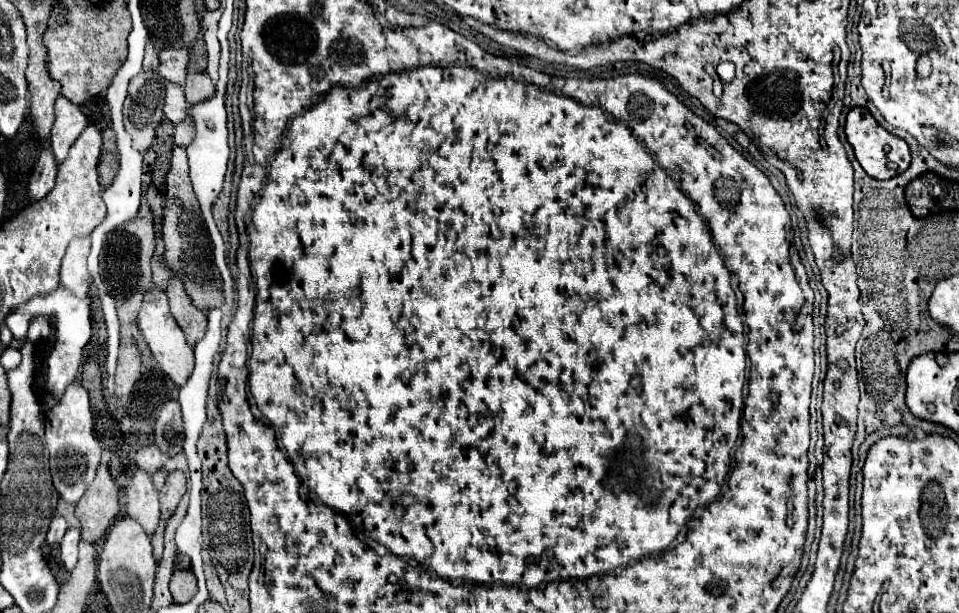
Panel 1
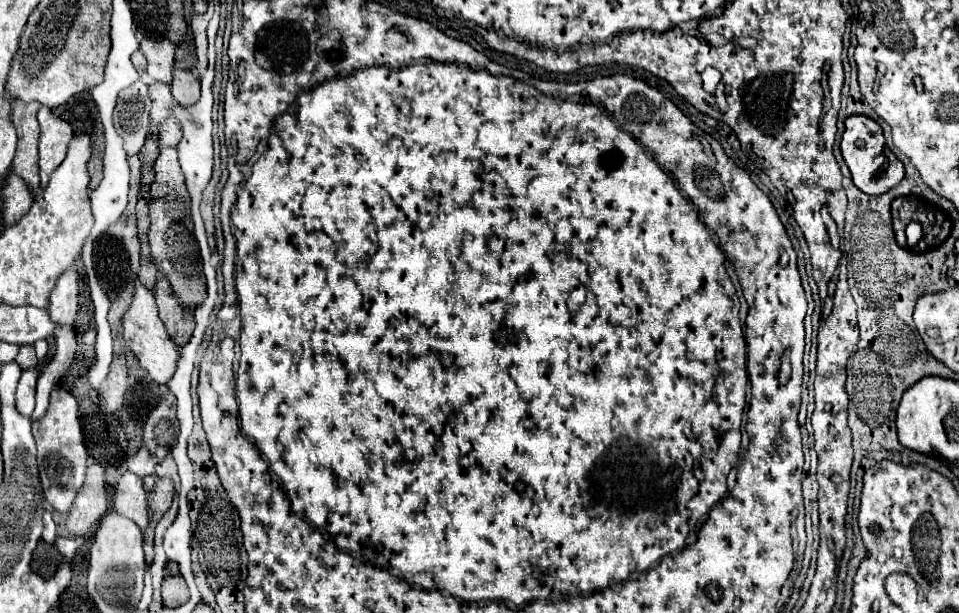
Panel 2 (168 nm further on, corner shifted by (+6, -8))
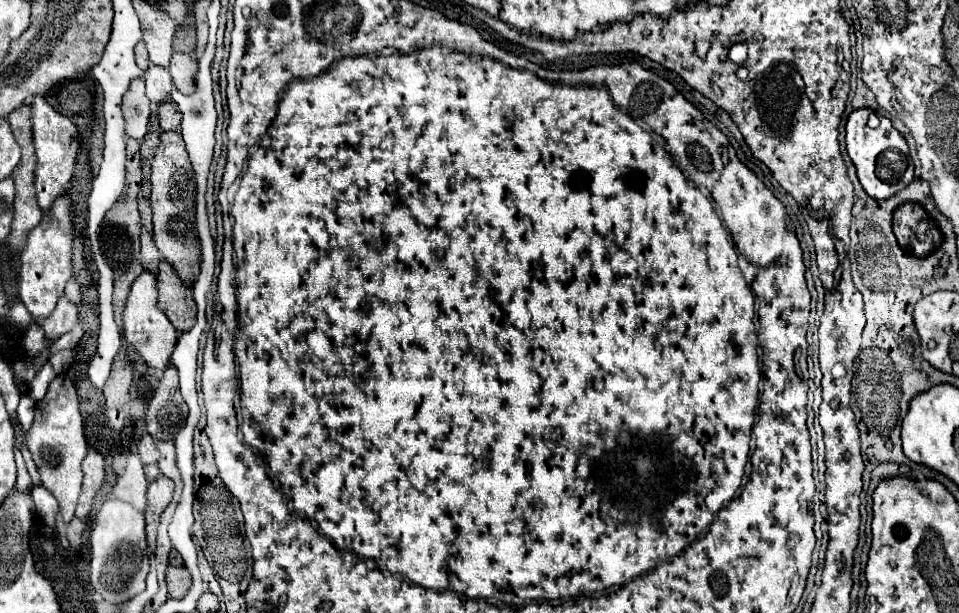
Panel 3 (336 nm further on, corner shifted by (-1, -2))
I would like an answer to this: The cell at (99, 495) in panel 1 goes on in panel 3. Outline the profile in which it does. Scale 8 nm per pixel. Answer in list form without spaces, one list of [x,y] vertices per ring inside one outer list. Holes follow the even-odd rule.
[[[89,450],[89,454],[83,460],[83,490],[79,496],[79,504],[77,504],[77,512],[75,516],[79,520],[87,520],[89,512],[93,508],[93,500],[99,492],[99,488],[103,486],[105,480],[105,460],[97,450]]]

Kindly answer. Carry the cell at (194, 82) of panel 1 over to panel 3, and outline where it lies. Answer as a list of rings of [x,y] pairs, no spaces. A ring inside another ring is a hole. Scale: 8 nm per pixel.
[[[179,52],[173,54],[169,72],[171,72],[175,88],[181,94],[195,92],[195,72],[197,70],[199,70],[199,64],[197,64],[195,54],[179,54]]]

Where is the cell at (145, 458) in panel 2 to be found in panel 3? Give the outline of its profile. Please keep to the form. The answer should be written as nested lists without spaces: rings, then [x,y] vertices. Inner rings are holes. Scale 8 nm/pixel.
[[[143,434],[143,438],[139,440],[137,448],[139,448],[139,458],[141,458],[143,464],[155,464],[159,460],[157,442],[149,434]]]

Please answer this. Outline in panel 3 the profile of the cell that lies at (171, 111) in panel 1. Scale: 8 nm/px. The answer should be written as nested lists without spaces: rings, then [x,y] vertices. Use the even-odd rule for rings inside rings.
[[[151,64],[145,74],[145,84],[147,84],[147,98],[153,102],[153,104],[163,104],[171,92],[173,92],[173,82],[171,82],[171,76],[169,76],[169,70],[167,68],[161,68],[161,66],[155,66]]]

